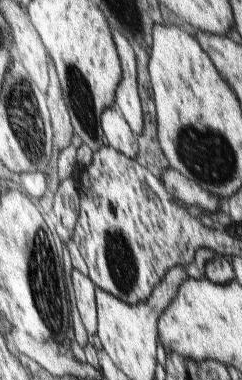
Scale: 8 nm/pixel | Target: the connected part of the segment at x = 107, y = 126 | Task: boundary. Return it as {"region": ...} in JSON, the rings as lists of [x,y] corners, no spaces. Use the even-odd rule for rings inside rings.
{"region":[[[109,107],[102,110],[100,120],[102,120],[102,132],[106,144],[114,150],[120,151],[129,159],[135,158],[137,155],[136,139],[122,114],[115,108]]]}

